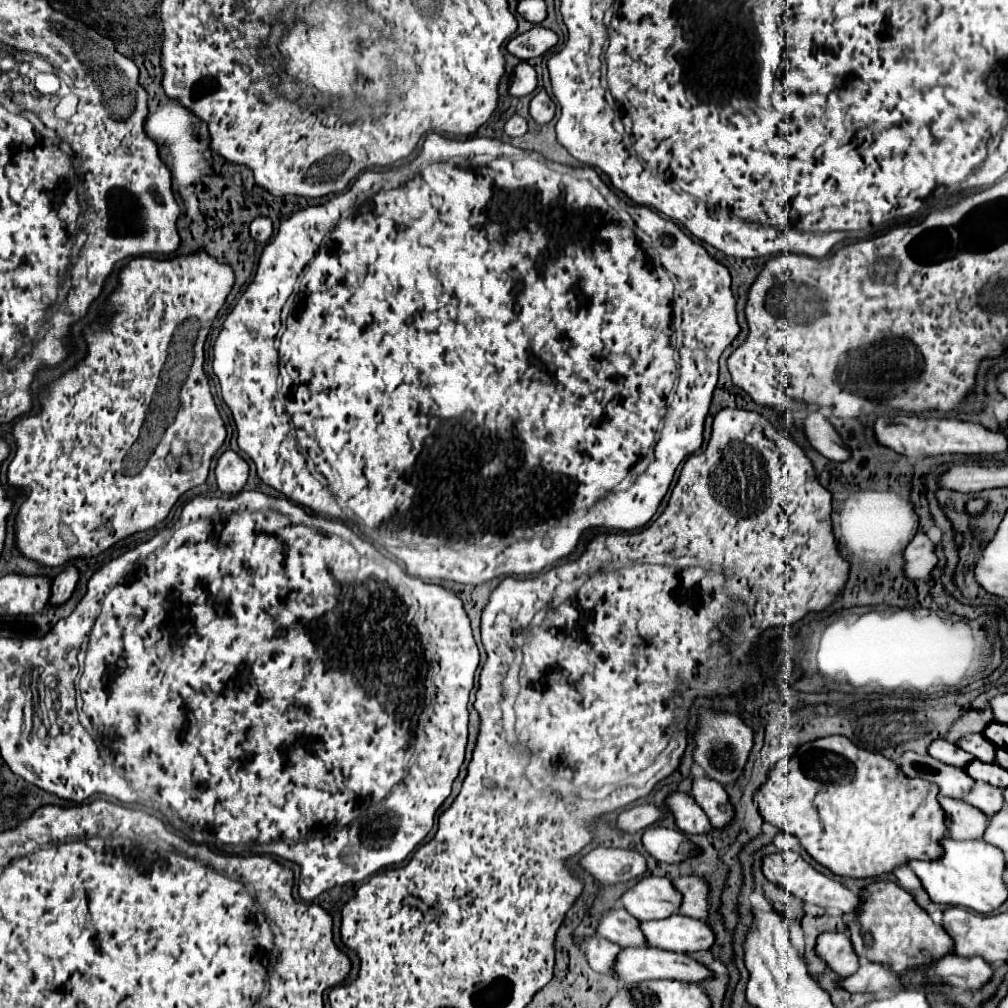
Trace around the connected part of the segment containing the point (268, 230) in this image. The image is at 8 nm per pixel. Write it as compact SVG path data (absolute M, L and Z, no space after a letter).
M264 216L252 220L250 234L252 234L252 238L256 242L268 242L268 238L272 236L272 222L268 218L264 218Z

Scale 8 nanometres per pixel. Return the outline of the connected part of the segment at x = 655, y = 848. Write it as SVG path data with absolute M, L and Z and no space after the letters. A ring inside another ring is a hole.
M664 826L646 828L642 834L642 844L648 854L652 854L656 860L668 862L668 864L686 860L692 852L692 844L680 830L672 830L672 828L664 828ZM684 840L686 840L686 854L678 854L678 848Z

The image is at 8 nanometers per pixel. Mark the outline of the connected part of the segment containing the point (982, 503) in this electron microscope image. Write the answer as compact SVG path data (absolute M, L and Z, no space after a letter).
M972 498L966 504L966 514L968 516L980 516L986 508L988 508L988 500L984 500L984 498Z

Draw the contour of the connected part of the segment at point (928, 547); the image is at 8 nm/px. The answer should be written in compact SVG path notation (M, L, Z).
M918 532L914 540L904 550L904 576L908 580L924 580L928 572L936 566L938 558L934 554L934 544L928 540L926 534Z

